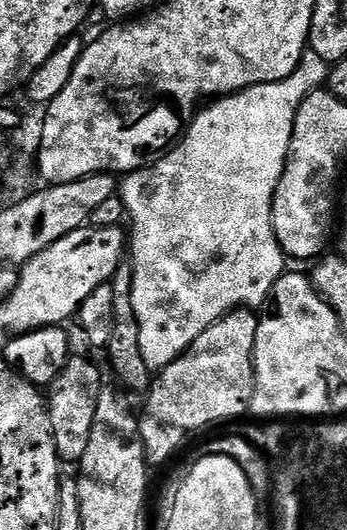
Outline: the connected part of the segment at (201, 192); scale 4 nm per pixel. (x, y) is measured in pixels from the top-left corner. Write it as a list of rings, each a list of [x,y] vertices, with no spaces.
[[[308,50],[305,51],[299,66],[294,70],[294,74],[290,74],[290,78],[273,84],[256,84],[252,88],[233,92],[231,96],[213,99],[211,103],[204,106],[209,106],[209,108],[201,107],[193,115],[186,131],[181,135],[175,147],[163,153],[155,162],[149,163],[147,168],[128,172],[119,181],[118,195],[124,203],[125,213],[130,217],[130,224],[132,220],[132,232],[130,228],[132,301],[134,302],[134,314],[138,314],[138,342],[142,346],[142,358],[146,358],[148,368],[159,370],[173,364],[196,341],[198,334],[202,334],[202,330],[206,330],[211,324],[221,320],[227,312],[233,312],[236,308],[259,309],[269,299],[272,287],[278,282],[278,278],[284,275],[286,257],[280,248],[278,238],[274,234],[272,203],[274,202],[274,194],[278,190],[278,182],[284,176],[284,167],[288,161],[294,118],[308,95],[327,85],[329,71],[329,61],[323,60],[316,52]]]

